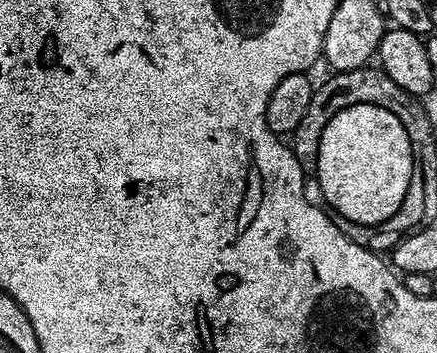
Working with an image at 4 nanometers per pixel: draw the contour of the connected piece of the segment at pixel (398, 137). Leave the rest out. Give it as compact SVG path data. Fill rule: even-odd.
M355 104L349 105L348 108L341 109L327 125L325 125L324 133L321 135L320 155L317 170L317 178L319 177L319 187L323 190L323 195L327 198L326 206L331 211L341 213L344 219L349 221L357 221L361 225L369 225L374 227L376 223L386 223L393 217L393 213L397 213L397 209L401 205L401 201L405 201L405 189L409 189L409 177L413 172L414 154L411 152L409 134L405 131L401 121L397 119L389 110L379 107L376 104Z

